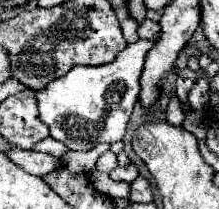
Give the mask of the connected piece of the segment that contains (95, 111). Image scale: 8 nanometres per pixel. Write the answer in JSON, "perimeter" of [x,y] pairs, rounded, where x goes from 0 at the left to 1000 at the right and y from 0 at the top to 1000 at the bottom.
{"perimeter":[[[635,187],[626,206],[580,215],[516,301],[452,321],[342,311],[288,368],[224,388],[205,426],[160,435],[178,569],[224,608],[233,656],[333,722],[425,713],[452,684],[553,675],[607,541],[607,502],[626,493],[644,321],[680,225],[699,225],[699,196]]]}

